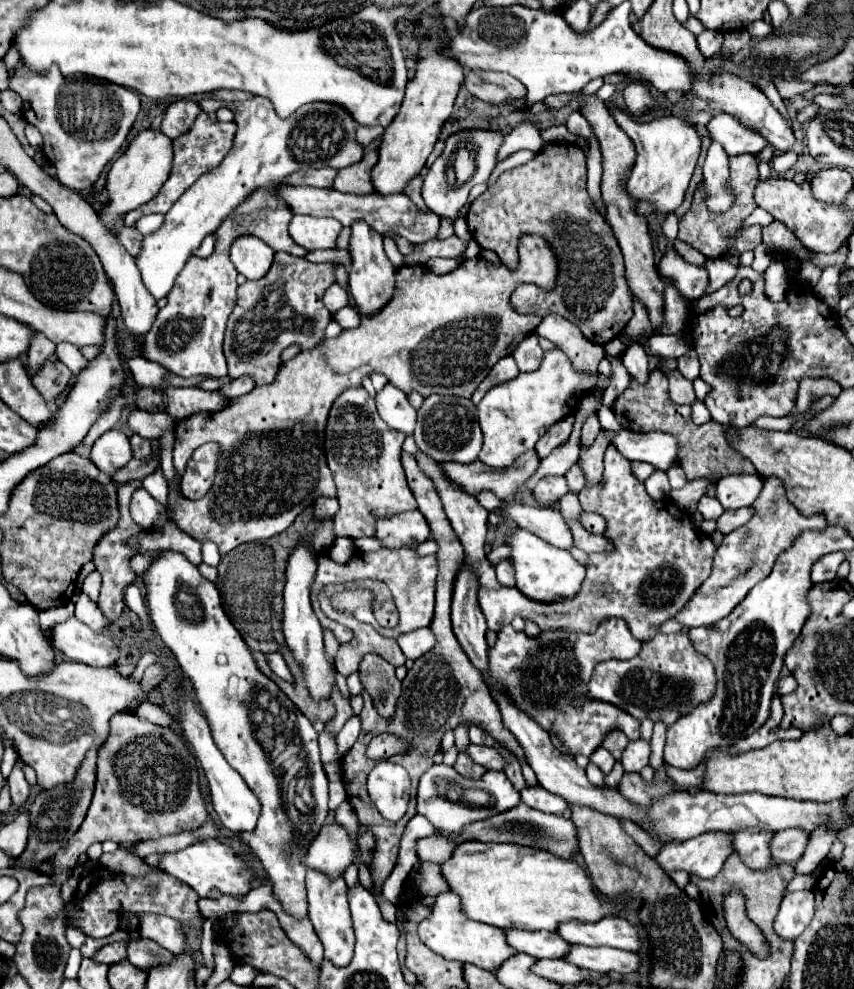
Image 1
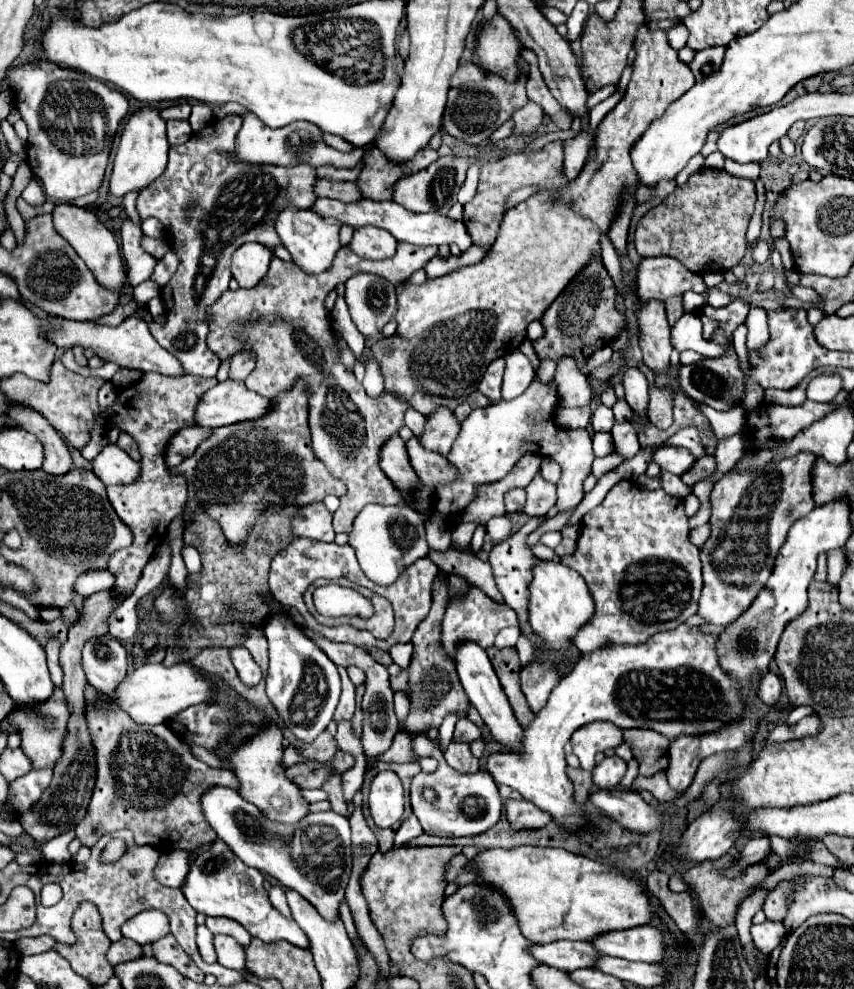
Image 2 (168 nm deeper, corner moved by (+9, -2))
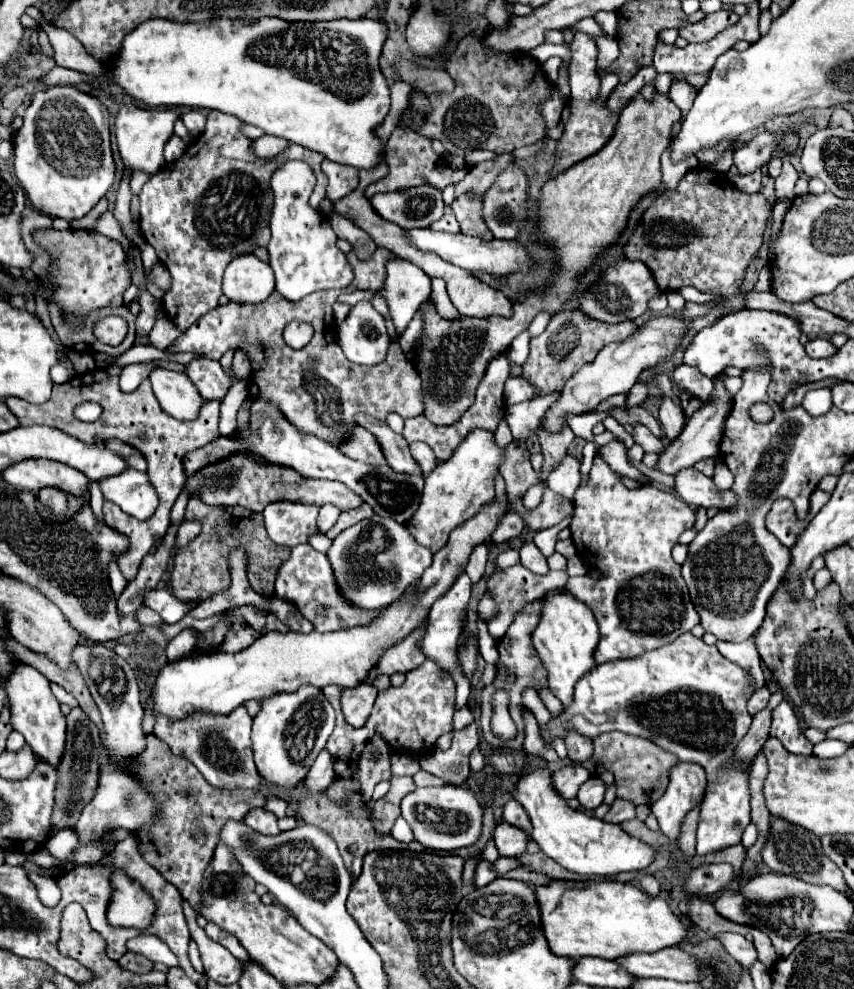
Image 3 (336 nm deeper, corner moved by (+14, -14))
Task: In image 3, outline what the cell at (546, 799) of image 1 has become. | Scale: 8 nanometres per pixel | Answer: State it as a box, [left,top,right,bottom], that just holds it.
[494,822,528,858]

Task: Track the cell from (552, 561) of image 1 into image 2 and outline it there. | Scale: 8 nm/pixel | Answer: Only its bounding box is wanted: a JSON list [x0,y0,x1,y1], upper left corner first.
[529,560,595,656]

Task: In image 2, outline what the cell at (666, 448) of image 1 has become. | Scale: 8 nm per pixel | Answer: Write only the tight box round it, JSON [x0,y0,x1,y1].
[653,448,695,476]

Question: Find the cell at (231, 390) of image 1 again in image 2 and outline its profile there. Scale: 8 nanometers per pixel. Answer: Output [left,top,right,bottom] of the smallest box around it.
[229,350,255,380]

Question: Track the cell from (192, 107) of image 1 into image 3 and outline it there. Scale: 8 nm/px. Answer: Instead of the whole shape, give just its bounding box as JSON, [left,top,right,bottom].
[164,134,186,162]

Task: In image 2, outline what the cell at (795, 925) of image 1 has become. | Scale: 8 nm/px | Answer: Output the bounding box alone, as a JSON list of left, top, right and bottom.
[751,920,787,954]

